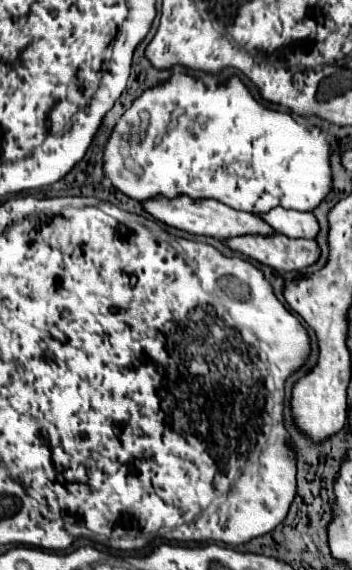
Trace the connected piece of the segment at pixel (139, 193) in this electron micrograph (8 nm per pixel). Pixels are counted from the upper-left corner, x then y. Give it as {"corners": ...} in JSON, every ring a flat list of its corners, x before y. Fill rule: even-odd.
{"corners":[[173,74,169,80,143,90,119,118,103,150,103,174,119,192,137,202,147,202,157,196,169,200,189,196,191,200,213,198,229,208,251,214,267,214,275,206,313,212,323,198,333,192,329,156,329,138,319,126,305,126,301,118,289,112,269,110,251,94,237,74,223,84,215,78,207,78,205,82,189,74]]}

